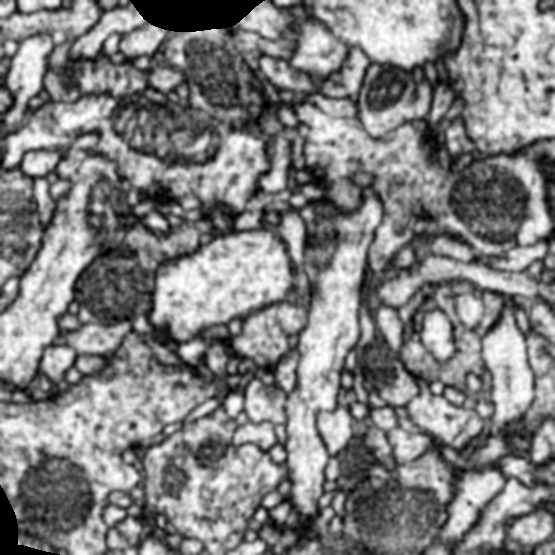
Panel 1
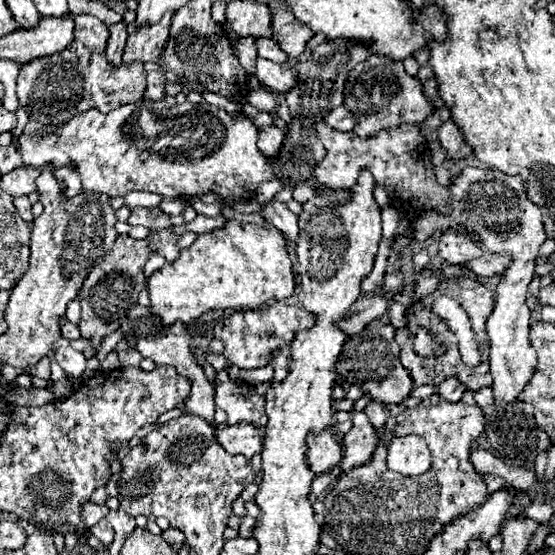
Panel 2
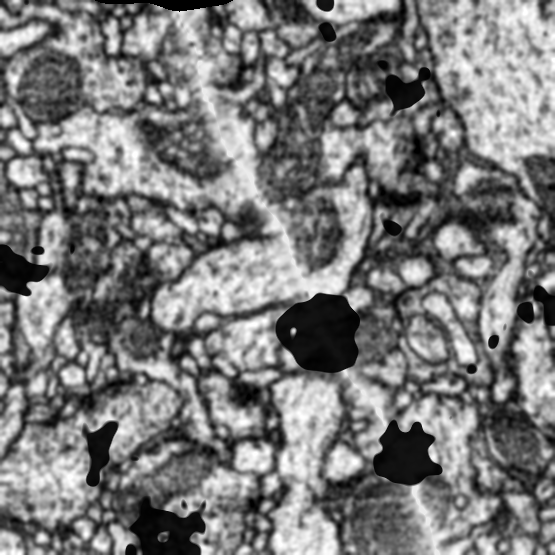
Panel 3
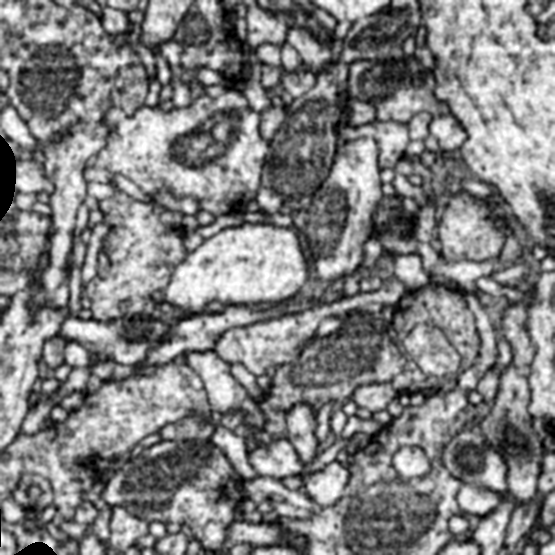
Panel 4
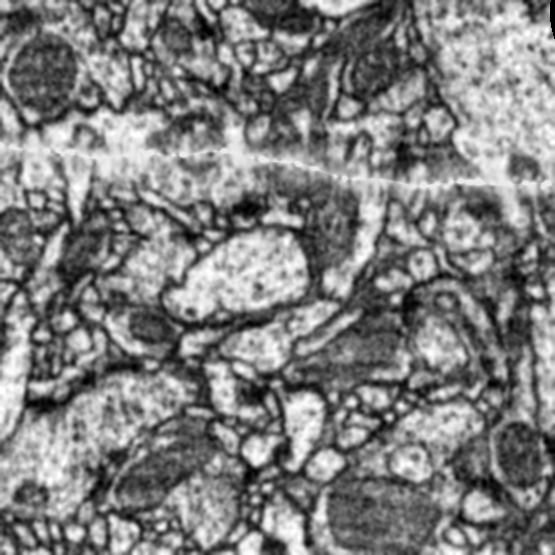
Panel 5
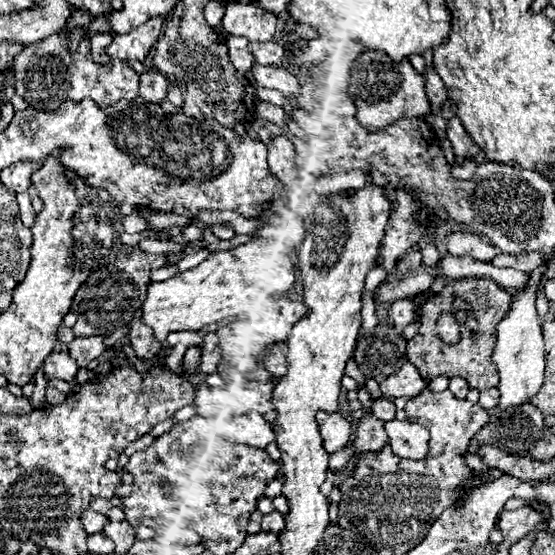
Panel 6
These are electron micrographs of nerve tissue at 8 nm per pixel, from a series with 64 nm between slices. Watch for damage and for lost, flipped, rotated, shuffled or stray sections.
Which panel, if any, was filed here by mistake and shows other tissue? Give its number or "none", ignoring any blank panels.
none

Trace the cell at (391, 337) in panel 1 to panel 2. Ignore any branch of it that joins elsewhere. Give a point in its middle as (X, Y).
(397, 314)

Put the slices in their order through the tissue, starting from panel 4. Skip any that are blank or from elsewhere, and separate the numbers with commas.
4, 5, 3, 2, 6, 1

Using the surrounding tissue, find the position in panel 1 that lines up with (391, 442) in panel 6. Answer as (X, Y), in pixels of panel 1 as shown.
(390, 450)

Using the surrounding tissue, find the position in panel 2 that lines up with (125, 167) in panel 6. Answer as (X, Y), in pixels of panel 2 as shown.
(123, 159)

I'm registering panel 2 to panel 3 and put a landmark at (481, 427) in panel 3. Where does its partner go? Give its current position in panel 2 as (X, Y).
(481, 425)

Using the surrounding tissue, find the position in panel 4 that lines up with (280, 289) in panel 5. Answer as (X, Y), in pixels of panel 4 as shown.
(270, 284)

